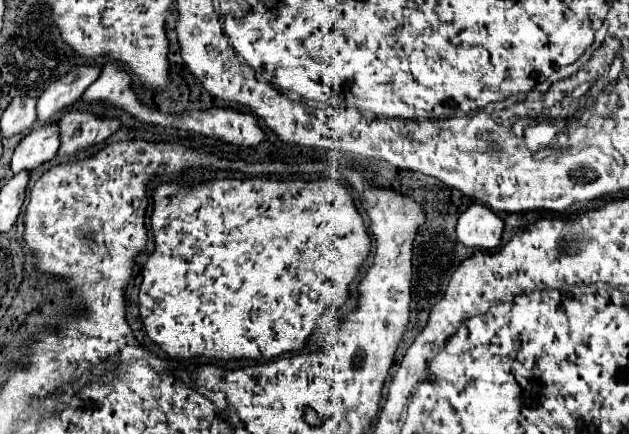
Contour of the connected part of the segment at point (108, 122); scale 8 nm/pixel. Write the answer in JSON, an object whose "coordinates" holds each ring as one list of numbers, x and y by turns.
{"coordinates":[[71,106,61,114,59,128,61,128,59,156,71,158,79,150,103,144,113,132,119,130,119,120,97,116,91,110]]}

